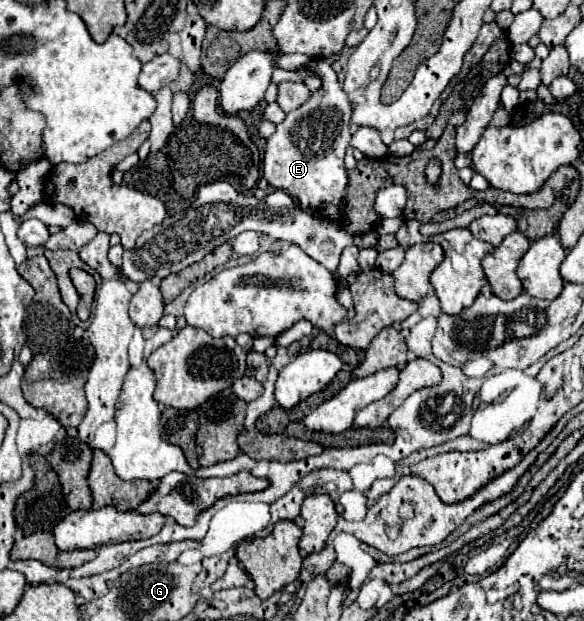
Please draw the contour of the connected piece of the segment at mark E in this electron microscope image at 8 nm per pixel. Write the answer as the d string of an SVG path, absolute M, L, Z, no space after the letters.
M317 59L311 61L307 69L311 69L323 81L323 85L313 91L301 107L287 113L285 121L279 123L277 131L269 137L263 159L263 177L269 181L269 185L287 189L301 207L317 207L321 209L321 215L341 221L347 189L347 169L343 165L343 157L351 139L351 101L329 63Z

